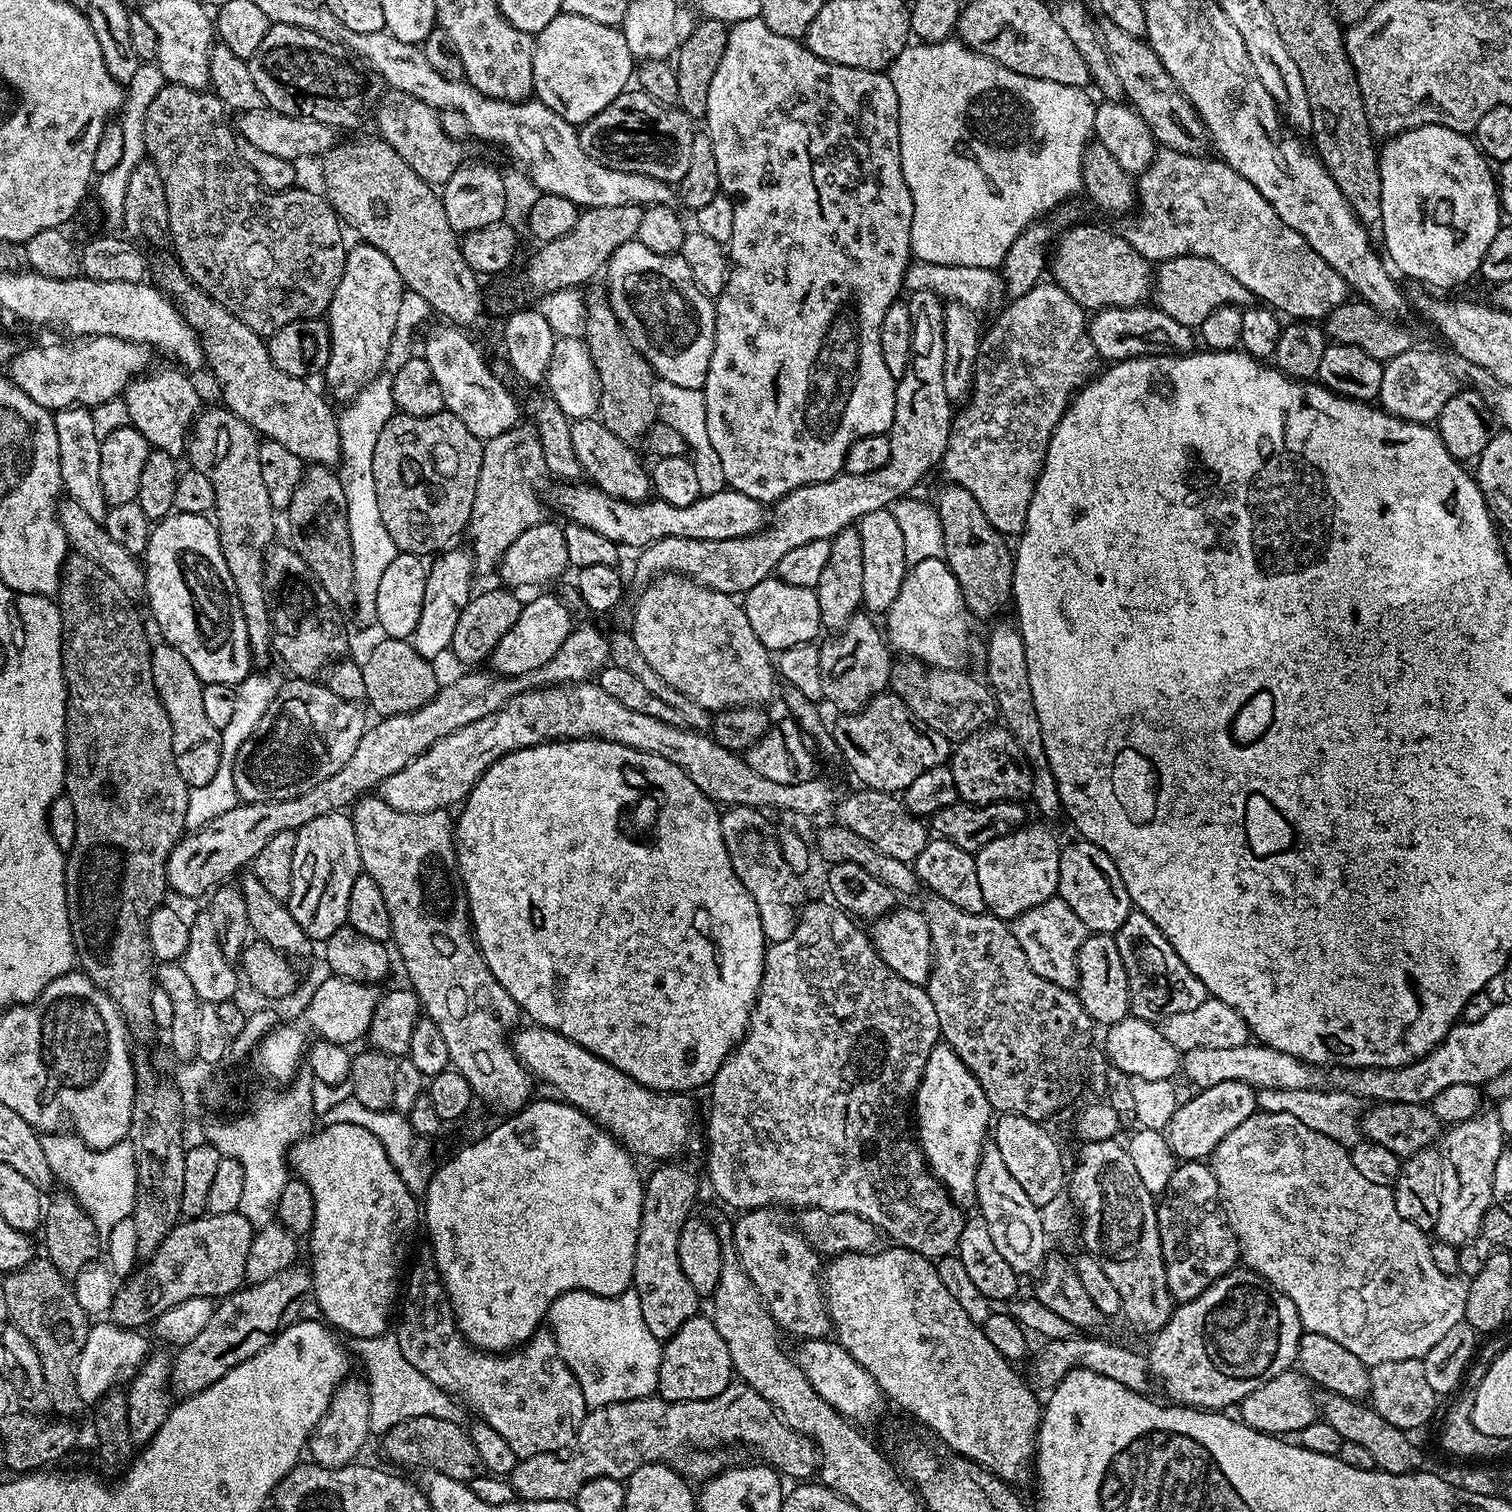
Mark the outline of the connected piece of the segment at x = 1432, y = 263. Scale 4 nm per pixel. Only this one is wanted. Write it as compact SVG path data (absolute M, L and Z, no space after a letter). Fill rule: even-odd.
M1422 124L1417 128L1410 128L1401 131L1399 134L1393 135L1384 147L1378 152L1378 161L1381 176L1381 226L1383 228L1382 244L1383 251L1388 251L1387 259L1392 259L1391 267L1397 273L1401 272L1404 276L1445 276L1448 280L1468 280L1473 275L1479 273L1480 263L1486 254L1486 250L1490 250L1490 242L1494 242L1494 234L1498 234L1498 230L1502 226L1502 205L1500 203L1500 194L1498 191L1498 180L1491 172L1490 161L1483 152L1476 146L1476 141L1471 135L1456 132L1452 128L1438 124Z

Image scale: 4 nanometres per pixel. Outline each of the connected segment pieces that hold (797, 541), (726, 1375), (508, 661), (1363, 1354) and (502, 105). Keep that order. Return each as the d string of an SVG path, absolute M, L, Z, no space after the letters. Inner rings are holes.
M920 398L920 406L904 406L899 408L894 406L894 418L892 426L887 433L890 442L890 456L888 460L876 472L871 472L865 476L849 476L841 474L827 480L821 484L806 484L801 488L794 489L793 492L781 497L775 501L776 517L772 520L772 525L763 530L754 531L749 536L738 536L729 540L714 540L714 554L720 556L724 566L720 570L724 572L710 572L716 580L715 586L722 586L722 592L729 594L743 594L748 592L758 582L769 579L776 571L776 564L789 550L794 550L794 546L804 546L806 542L815 540L831 540L841 529L853 525L859 521L860 517L870 514L879 508L888 508L901 499L932 467L939 465L944 457L944 450L948 445L948 435L951 432L952 419L954 417L954 408L944 410L944 418L940 418L940 410L936 408L936 398Z
M704 1314L692 1316L678 1334L665 1341L661 1349L657 1395L664 1400L703 1400L721 1397L727 1388L730 1378L733 1379L734 1369L730 1350L727 1349L725 1339L718 1334L717 1323Z
M536 596L525 603L520 610L520 617L516 625L510 629L490 653L490 661L499 675L511 678L524 678L527 672L539 673L558 654L558 646L566 642L572 633L574 621L568 613L568 608L556 596Z
M1255 1111L1213 1149L1210 1155L1210 1167L1214 1178L1218 1178L1220 1198L1224 1202L1224 1209L1228 1212L1228 1221L1232 1225L1233 1233L1239 1244L1239 1259L1243 1262L1245 1260L1248 1263L1245 1265L1251 1271L1258 1273L1283 1296L1290 1298L1290 1302L1294 1302L1303 1331L1324 1334L1334 1339L1339 1345L1350 1350L1351 1354L1356 1354L1362 1363L1371 1366L1378 1362L1390 1362L1391 1360L1421 1359L1449 1333L1452 1326L1465 1319L1464 1311L1468 1292L1465 1281L1447 1276L1436 1265L1436 1260L1432 1257L1432 1248L1428 1245L1429 1237L1421 1232L1418 1226L1406 1222L1402 1214L1398 1214L1393 1189L1386 1185L1379 1185L1378 1182L1371 1181L1369 1177L1363 1177L1352 1161L1351 1151L1345 1145L1330 1139L1326 1134L1310 1130L1310 1126L1298 1122L1294 1114Z
M425 67L423 71L424 79L399 79L397 89L408 92L416 100L437 110L452 108L465 115L471 135L486 142L502 144L513 152L528 167L528 172L532 175L533 182L540 187L541 193L549 192L562 198L570 198L570 202L584 210L627 204L647 206L673 203L673 185L664 180L650 178L644 172L634 174L607 168L590 158L582 150L579 131L539 100L532 98L527 102L515 102L490 99L465 79L442 78L442 74L429 67Z

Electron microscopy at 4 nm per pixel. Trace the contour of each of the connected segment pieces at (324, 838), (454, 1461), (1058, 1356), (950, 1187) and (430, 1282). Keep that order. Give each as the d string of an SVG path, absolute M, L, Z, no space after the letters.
M340 810L328 812L299 826L294 846L292 885L286 903L294 922L302 926L309 941L323 942L334 934L334 930L345 927L348 922L350 886L362 872L356 835L351 815Z
M432 1415L411 1417L383 1433L382 1440L385 1450L394 1460L404 1464L425 1464L425 1469L467 1482L485 1475L486 1469L482 1454L478 1454L478 1446L474 1446L469 1429L464 1427L463 1423L455 1424Z
M1077 1336L1066 1340L1047 1341L1046 1345L1036 1358L1038 1378L1047 1386L1059 1383L1065 1379L1073 1370L1085 1370L1088 1372L1102 1374L1119 1382L1127 1389L1134 1390L1140 1395L1150 1394L1156 1383L1155 1375L1147 1357L1141 1352L1138 1353L1124 1346L1110 1344L1094 1338L1083 1338Z
M938 1042L930 1050L916 1088L914 1133L904 1137L904 1148L900 1148L900 1140L892 1140L892 1144L880 1144L876 1152L918 1152L920 1166L929 1168L959 1205L975 1205L975 1172L993 1120L994 1109L988 1105L978 1078L949 1044Z
M423 1247L417 1250L412 1269L411 1264L407 1269L406 1283L402 1288L402 1303L398 1308L400 1321L397 1324L395 1321L394 1324L403 1363L414 1366L430 1383L446 1393L461 1392L476 1407L483 1423L489 1424L502 1437L517 1458L547 1452L563 1453L573 1443L576 1432L582 1426L586 1405L582 1390L574 1374L566 1366L551 1331L544 1326L537 1328L536 1333L525 1344L507 1354L493 1354L470 1346L456 1327L456 1318L452 1315L451 1304L448 1303L448 1293L444 1290L440 1271L432 1259L432 1249Z

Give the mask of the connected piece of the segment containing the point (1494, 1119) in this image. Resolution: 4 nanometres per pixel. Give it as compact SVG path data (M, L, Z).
M1477 1114L1471 1120L1451 1125L1442 1140L1442 1210L1438 1210L1434 1236L1444 1244L1471 1245L1475 1241L1472 1239L1481 1235L1484 1219L1494 1206L1492 1187L1506 1135L1496 1114L1484 1115Z

